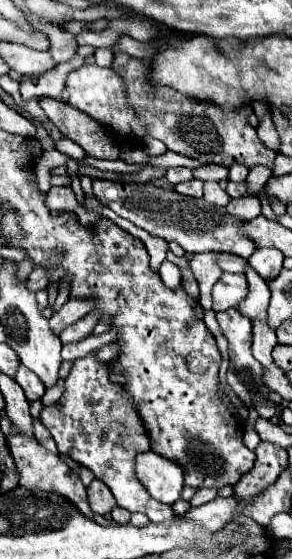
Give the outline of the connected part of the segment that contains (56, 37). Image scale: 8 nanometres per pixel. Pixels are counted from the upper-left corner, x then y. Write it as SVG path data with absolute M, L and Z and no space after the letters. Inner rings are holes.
M34 26L36 30L40 30L40 32L44 32L44 34L48 34L48 38L50 38L50 44L52 44L52 48L50 48L50 54L52 54L52 58L56 60L56 62L68 62L74 54L76 54L76 50L78 50L78 44L76 44L76 36L74 34L70 34L70 32L64 32L64 30L60 30L58 26Z

